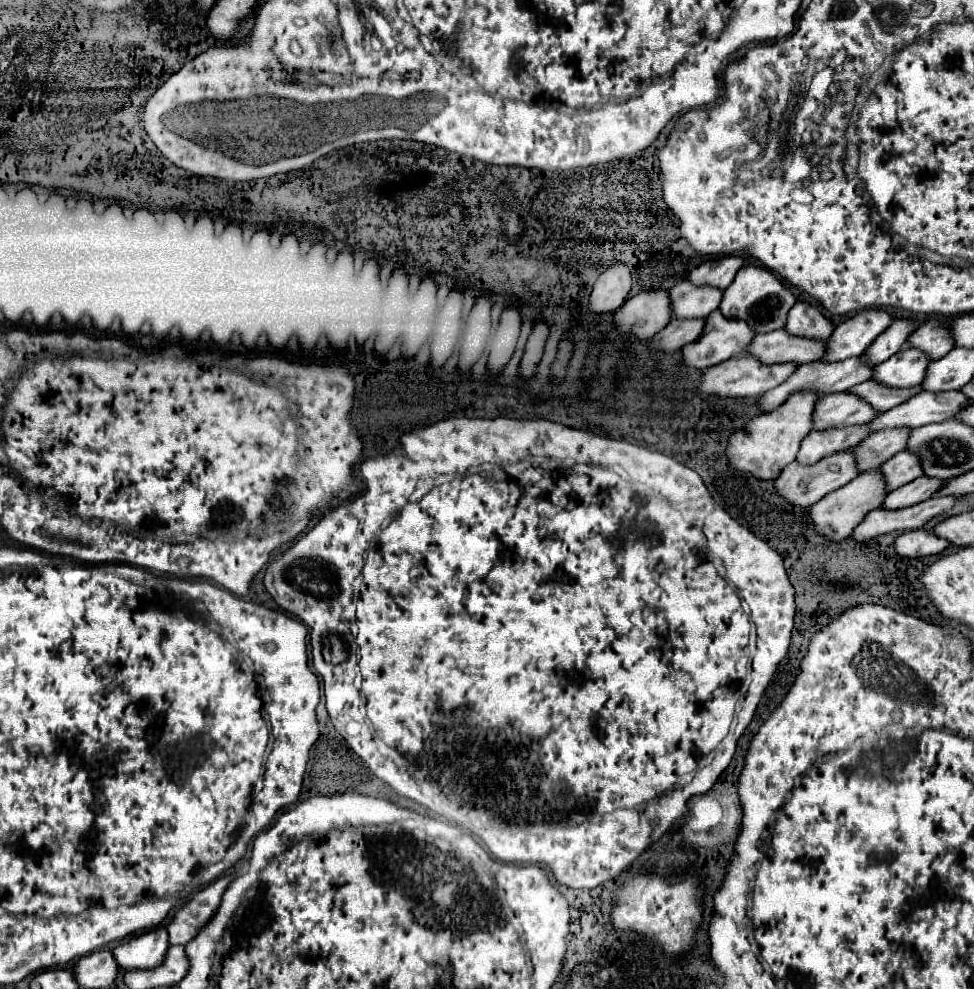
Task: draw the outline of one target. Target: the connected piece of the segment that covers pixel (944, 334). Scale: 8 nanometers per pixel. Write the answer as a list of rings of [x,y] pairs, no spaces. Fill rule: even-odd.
[[[926,321],[910,335],[908,345],[926,351],[930,359],[940,359],[952,351],[956,343],[952,343],[952,335],[948,335],[948,323]]]

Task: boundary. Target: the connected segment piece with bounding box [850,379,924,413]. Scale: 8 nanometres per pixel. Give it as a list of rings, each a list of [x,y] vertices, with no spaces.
[[[870,379],[866,383],[860,383],[860,385],[852,387],[850,391],[864,397],[876,411],[884,413],[884,411],[890,411],[892,407],[908,401],[910,397],[914,397],[916,393],[920,393],[924,389],[922,389],[922,385],[916,385],[916,387],[910,387],[910,389],[896,389],[896,387],[886,387],[878,381]]]

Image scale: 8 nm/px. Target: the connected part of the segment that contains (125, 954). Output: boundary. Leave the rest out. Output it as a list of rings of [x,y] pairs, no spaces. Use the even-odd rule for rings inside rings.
[[[156,927],[120,943],[112,953],[122,969],[152,969],[164,963],[168,947],[168,931],[164,927]]]

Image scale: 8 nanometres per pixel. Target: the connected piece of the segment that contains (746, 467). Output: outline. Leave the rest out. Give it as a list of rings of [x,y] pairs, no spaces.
[[[808,389],[796,391],[780,407],[776,407],[770,413],[762,413],[762,415],[754,417],[744,429],[736,431],[730,437],[728,449],[726,449],[726,455],[732,463],[732,467],[752,473],[758,479],[776,479],[780,475],[780,471],[796,459],[802,439],[812,431],[814,405],[820,397],[822,397],[822,393],[818,393],[818,391],[808,391]]]

